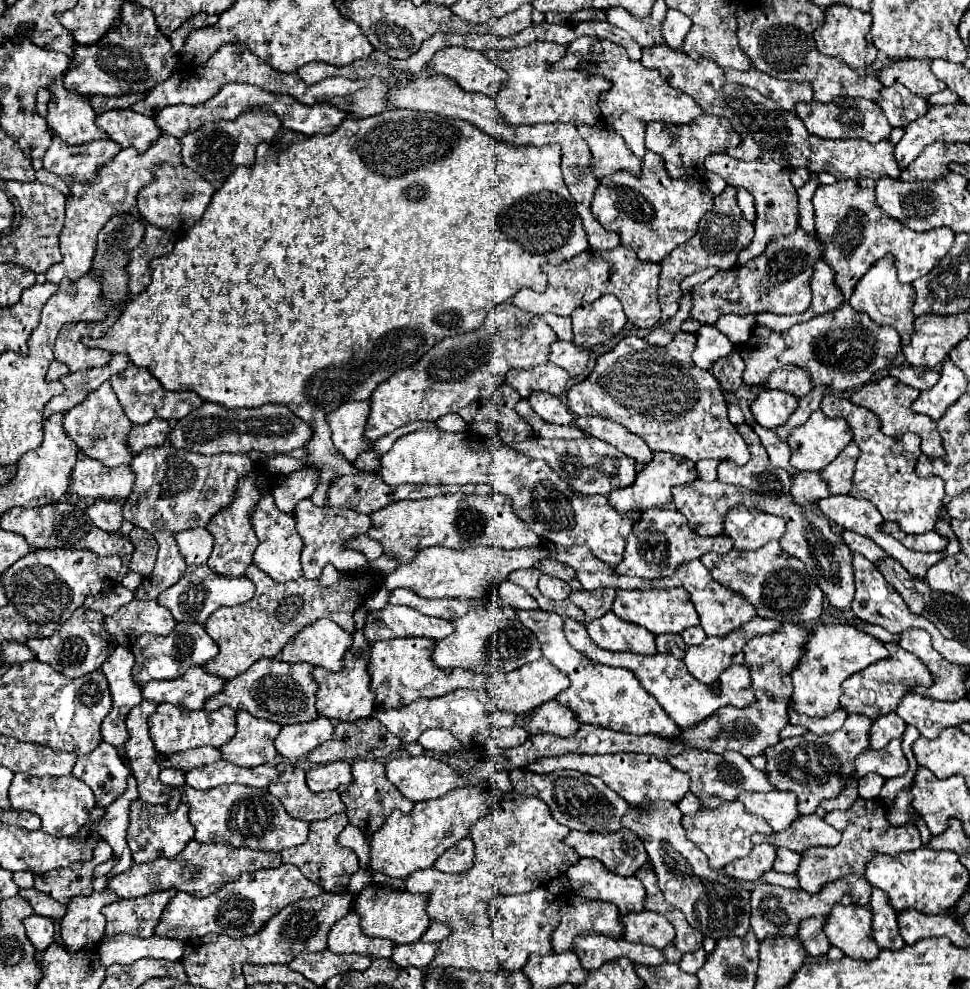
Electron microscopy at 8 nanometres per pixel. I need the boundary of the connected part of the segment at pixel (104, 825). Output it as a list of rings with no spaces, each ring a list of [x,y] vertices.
[[[129,778],[127,782],[127,792],[117,798],[107,810],[105,810],[105,818],[101,818],[101,822],[97,824],[97,832],[101,838],[105,838],[109,842],[109,846],[113,848],[115,856],[119,858],[117,866],[107,874],[107,876],[101,876],[101,878],[95,878],[93,880],[93,888],[95,892],[101,892],[107,888],[107,880],[115,874],[121,874],[125,872],[131,864],[133,864],[133,858],[131,858],[131,850],[127,846],[127,840],[125,840],[125,830],[129,826],[129,804],[137,800],[137,784],[133,778]]]

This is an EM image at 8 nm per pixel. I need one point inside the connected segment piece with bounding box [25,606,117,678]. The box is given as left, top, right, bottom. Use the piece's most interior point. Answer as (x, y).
(78, 647)

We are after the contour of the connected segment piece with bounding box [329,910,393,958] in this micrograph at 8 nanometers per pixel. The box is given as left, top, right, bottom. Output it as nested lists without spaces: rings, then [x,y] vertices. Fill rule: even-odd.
[[[353,910],[349,912],[345,918],[341,918],[329,932],[329,950],[335,954],[349,954],[349,952],[357,952],[363,956],[373,956],[373,958],[391,958],[391,950],[393,950],[393,942],[383,940],[383,938],[371,938],[367,934],[363,934],[361,924],[359,924],[361,916]]]

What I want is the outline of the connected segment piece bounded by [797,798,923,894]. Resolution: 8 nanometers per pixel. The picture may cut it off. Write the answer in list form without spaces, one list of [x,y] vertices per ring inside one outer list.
[[[857,798],[857,802],[849,810],[829,812],[825,816],[825,822],[837,828],[843,834],[843,838],[833,848],[811,846],[809,850],[805,850],[805,854],[801,854],[801,866],[797,868],[797,878],[799,878],[799,886],[809,894],[819,892],[825,884],[835,882],[837,878],[845,874],[863,876],[869,856],[871,858],[877,854],[895,856],[899,852],[911,852],[923,846],[921,834],[915,826],[911,824],[909,826],[889,826],[889,822],[885,822],[885,804],[877,798],[875,800]]]

